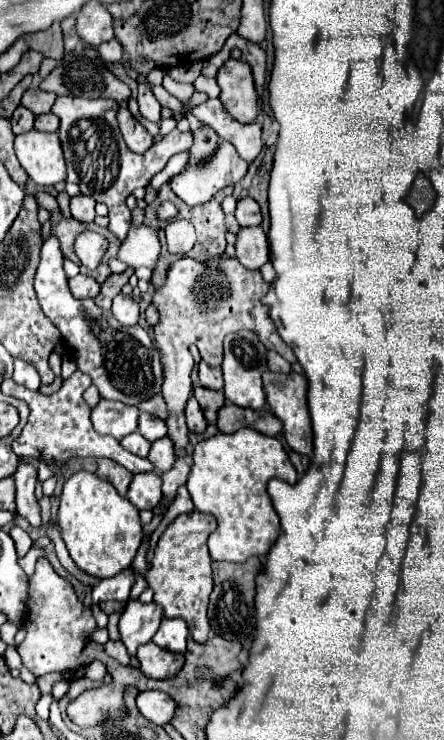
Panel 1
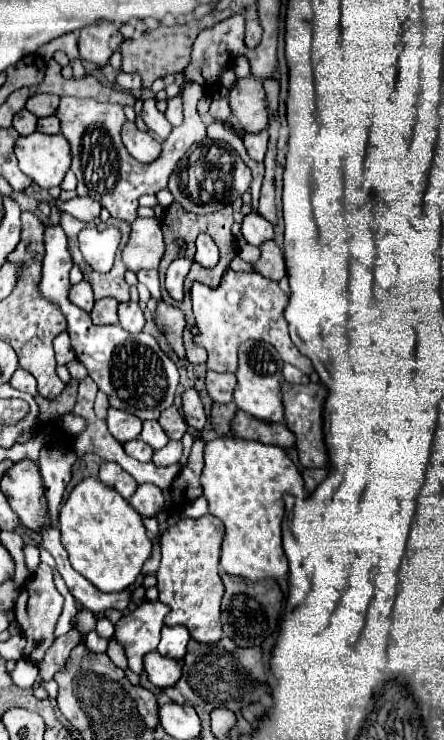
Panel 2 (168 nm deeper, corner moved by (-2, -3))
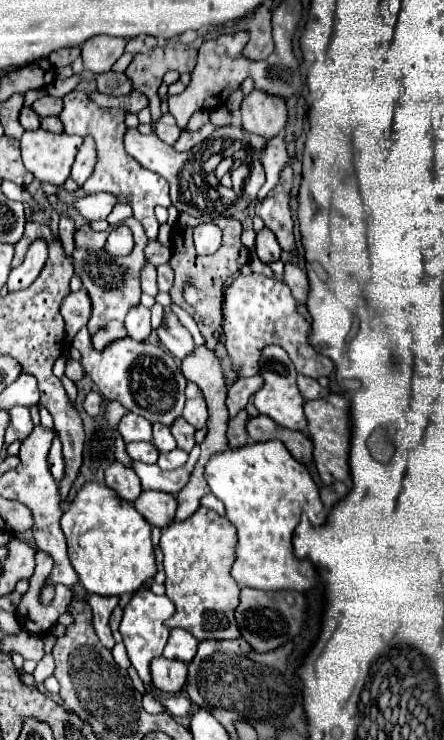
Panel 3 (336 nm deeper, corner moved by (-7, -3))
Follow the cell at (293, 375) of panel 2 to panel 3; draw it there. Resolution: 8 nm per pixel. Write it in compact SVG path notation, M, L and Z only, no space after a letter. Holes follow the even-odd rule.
M298 375L298 389L300 393L306 397L306 399L320 399L320 397L326 397L328 395L328 389L320 387L320 383L312 377L304 377L304 375Z

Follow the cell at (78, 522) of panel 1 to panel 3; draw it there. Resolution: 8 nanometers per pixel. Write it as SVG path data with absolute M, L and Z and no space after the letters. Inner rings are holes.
M86 483L80 493L70 503L68 513L62 515L62 531L68 541L68 555L72 561L72 567L76 569L82 585L88 593L98 595L124 595L134 593L148 577L154 577L156 573L156 557L154 557L154 545L150 539L152 525L132 507L132 503L120 499L110 487L100 483Z

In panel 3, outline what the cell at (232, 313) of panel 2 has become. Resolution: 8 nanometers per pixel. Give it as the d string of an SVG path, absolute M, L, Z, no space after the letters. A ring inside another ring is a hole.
M258 273L238 275L224 291L222 299L222 329L226 353L232 361L232 369L238 377L252 377L256 373L256 363L260 359L262 347L274 343L280 345L292 359L298 373L308 377L322 377L334 371L328 357L318 355L308 343L308 321L298 315L296 299L282 281L262 277Z

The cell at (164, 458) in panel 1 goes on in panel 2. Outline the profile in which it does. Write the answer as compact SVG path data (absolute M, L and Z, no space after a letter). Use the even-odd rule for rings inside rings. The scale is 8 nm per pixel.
M169 441L163 449L153 453L153 463L159 467L175 465L181 459L181 441Z

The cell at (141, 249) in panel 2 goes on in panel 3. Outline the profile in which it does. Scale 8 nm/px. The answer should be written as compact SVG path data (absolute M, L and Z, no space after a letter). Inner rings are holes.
M152 239L152 241L146 245L144 255L146 255L146 259L148 259L150 263L154 263L154 265L161 265L169 262L172 251L170 247L162 245L158 239Z

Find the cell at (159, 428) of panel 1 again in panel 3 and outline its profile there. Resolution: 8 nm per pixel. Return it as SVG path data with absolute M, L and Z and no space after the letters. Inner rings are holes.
M154 423L152 429L154 429L154 439L152 439L152 443L158 447L158 451L166 453L166 451L176 449L176 439L172 437L172 433L170 433L170 429L168 429L166 425Z

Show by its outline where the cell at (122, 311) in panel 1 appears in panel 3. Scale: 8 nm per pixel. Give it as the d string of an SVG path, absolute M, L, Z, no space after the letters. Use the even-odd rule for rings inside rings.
M144 305L132 307L128 311L128 315L126 315L124 325L128 329L128 337L132 337L136 341L146 341L146 337L152 331L152 327L150 327L150 311Z

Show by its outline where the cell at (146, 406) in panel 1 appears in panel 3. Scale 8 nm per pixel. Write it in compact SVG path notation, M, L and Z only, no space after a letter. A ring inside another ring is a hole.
M178 417L178 419L176 419L176 423L172 423L170 431L172 431L172 435L174 435L174 439L176 439L178 447L190 453L190 451L192 451L192 447L194 447L194 431L196 431L196 429L194 429L186 419Z

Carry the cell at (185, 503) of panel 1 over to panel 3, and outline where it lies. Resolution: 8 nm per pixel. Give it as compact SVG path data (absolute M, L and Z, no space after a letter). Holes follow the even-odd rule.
M88 595L86 601L92 607L92 621L94 621L96 635L100 637L100 643L106 649L112 649L114 647L114 637L112 637L112 631L108 627L108 619L110 619L110 613L114 611L114 607L118 605L120 597L108 599L104 595Z

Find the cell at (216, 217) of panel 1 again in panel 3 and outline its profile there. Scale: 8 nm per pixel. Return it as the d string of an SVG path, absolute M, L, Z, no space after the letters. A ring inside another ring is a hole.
M180 213L178 221L174 223L172 227L172 259L170 259L170 267L174 269L174 285L170 289L170 297L176 305L184 307L190 311L190 315L194 317L194 321L198 323L198 329L206 341L206 347L210 351L214 351L216 347L216 339L212 337L214 331L220 329L220 301L222 301L222 293L224 293L224 285L226 281L236 275L240 271L242 265L246 265L250 261L250 251L242 245L240 241L240 231L242 231L242 225L238 219L234 217L216 217L216 225L222 229L222 245L220 249L214 253L214 255L208 255L208 257L202 257L196 253L194 249L194 241L192 241L192 229L200 223L198 217L190 217L186 213ZM186 279L192 279L194 285L198 287L198 293L200 293L200 301L198 301L198 307L188 307L182 299L182 287L186 283Z

